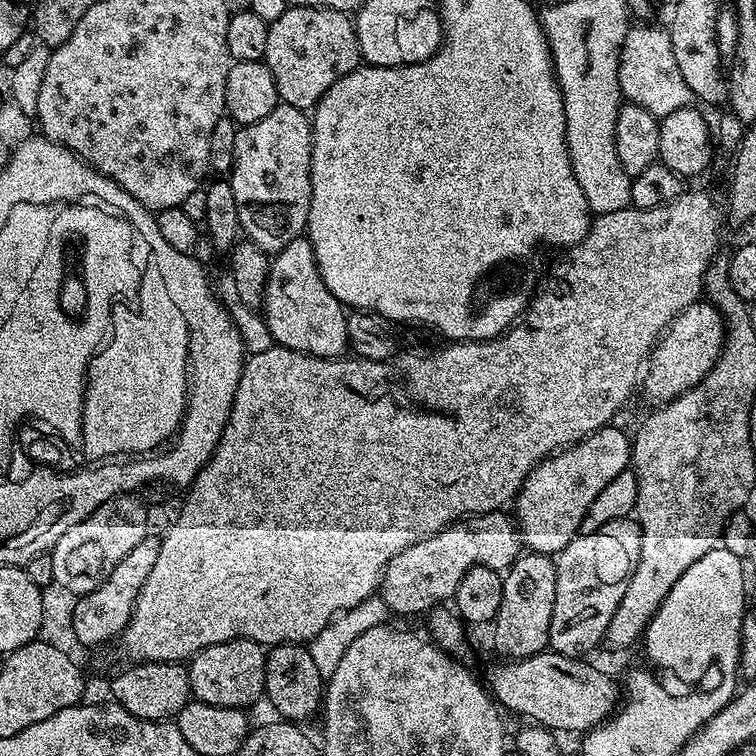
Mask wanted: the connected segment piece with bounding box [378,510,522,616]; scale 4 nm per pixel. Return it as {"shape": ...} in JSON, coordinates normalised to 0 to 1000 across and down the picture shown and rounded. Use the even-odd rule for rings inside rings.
{"shape":[[[671,676],[640,677],[635,683],[626,683],[612,690],[594,693],[593,697],[574,706],[566,714],[548,717],[532,733],[516,738],[508,762],[503,766],[500,787],[508,794],[515,811],[529,815],[550,815],[554,810],[570,811],[581,806],[586,794],[597,795],[603,787],[607,771],[624,750],[646,750],[651,755],[665,758],[676,751],[677,745],[690,734],[690,716],[687,697]]]}

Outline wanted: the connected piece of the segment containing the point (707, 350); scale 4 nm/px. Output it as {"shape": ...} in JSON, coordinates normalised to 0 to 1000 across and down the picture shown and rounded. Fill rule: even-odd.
{"shape":[[[922,399],[905,409],[890,421],[877,444],[868,452],[860,472],[860,480],[849,497],[849,519],[858,524],[864,536],[872,537],[894,529],[919,511],[927,508],[934,495],[950,479],[952,467],[958,464],[958,417],[943,402]]]}

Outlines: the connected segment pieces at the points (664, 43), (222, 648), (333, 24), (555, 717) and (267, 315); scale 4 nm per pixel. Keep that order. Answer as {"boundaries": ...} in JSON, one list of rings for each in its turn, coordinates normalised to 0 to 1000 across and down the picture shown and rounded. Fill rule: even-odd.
{"boundaries":[[[[847,29],[832,36],[820,62],[817,114],[829,136],[849,140],[849,146],[860,146],[860,151],[876,156],[881,151],[892,151],[892,146],[911,142],[918,128],[913,114],[907,114],[907,103],[902,103],[902,93],[897,93],[888,41],[882,36],[861,37],[860,33]]],[[[306,847],[267,858],[247,880],[253,919],[278,934],[327,938],[328,931],[351,919],[351,864],[335,847]]],[[[382,8],[373,24],[354,33],[348,81],[357,98],[362,98],[362,114],[374,136],[403,146],[417,144],[431,119],[437,119],[450,101],[478,89],[479,75],[467,22],[459,16],[435,11]]],[[[721,860],[689,873],[661,877],[667,878],[656,878],[647,886],[644,899],[657,933],[689,942],[726,966],[776,971],[816,940],[817,905],[786,880],[772,878],[778,876],[771,872]]],[[[405,315],[384,320],[372,333],[366,333],[358,340],[354,352],[354,372],[349,380],[348,407],[349,429],[354,433],[356,442],[365,448],[361,451],[369,459],[433,476],[454,472],[462,464],[460,443],[458,442],[460,413],[456,403],[451,402],[447,394],[442,394],[442,389],[437,389],[437,384],[431,384],[431,373],[426,373],[426,362],[421,362],[413,321]]]]}

